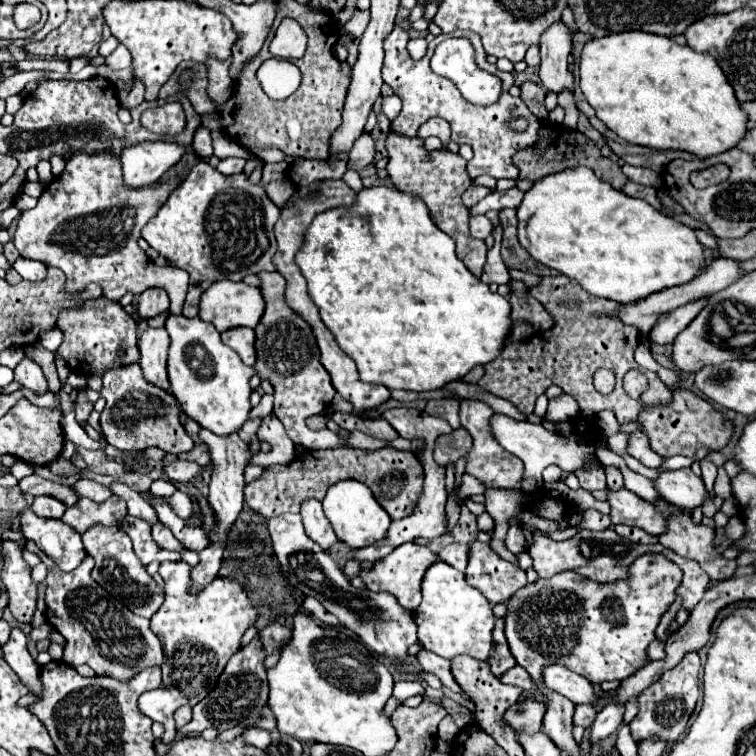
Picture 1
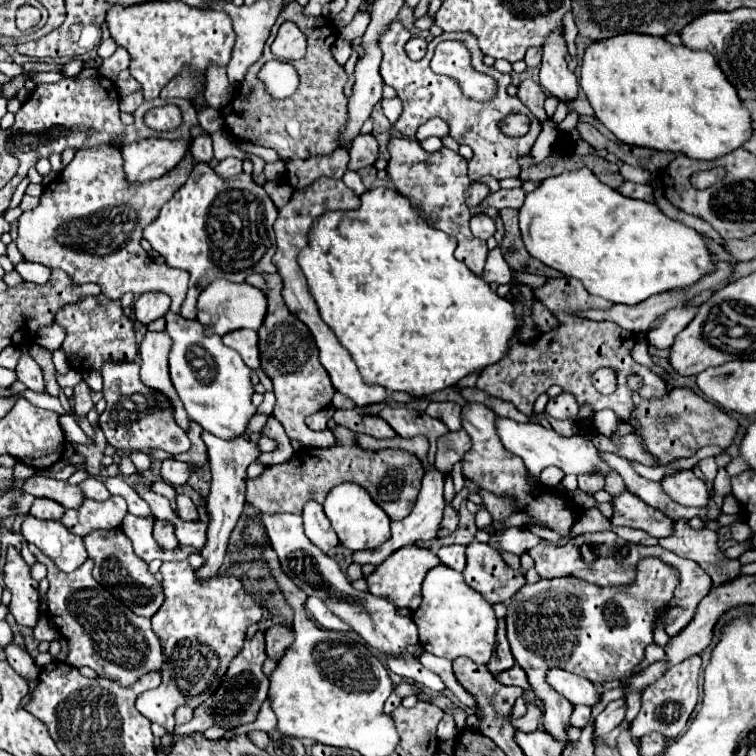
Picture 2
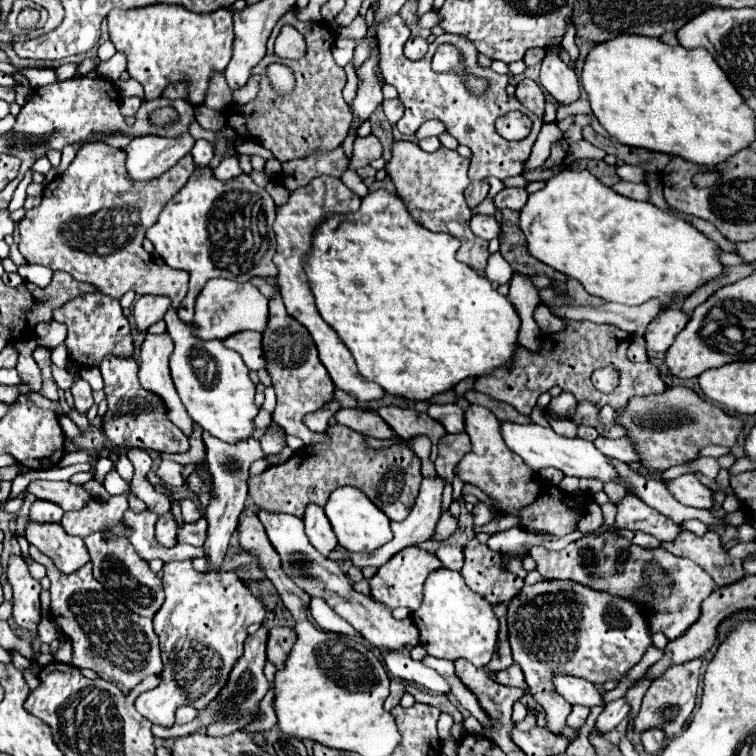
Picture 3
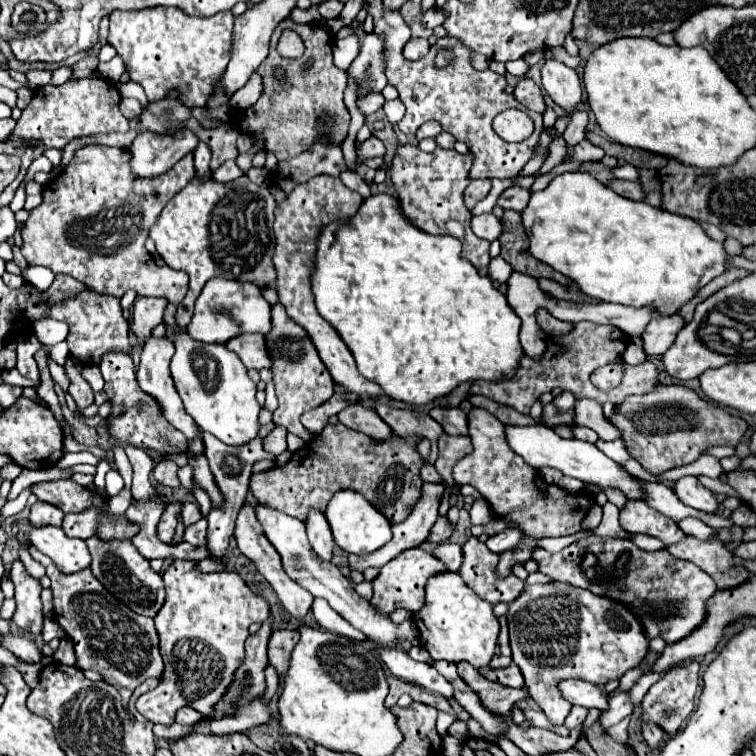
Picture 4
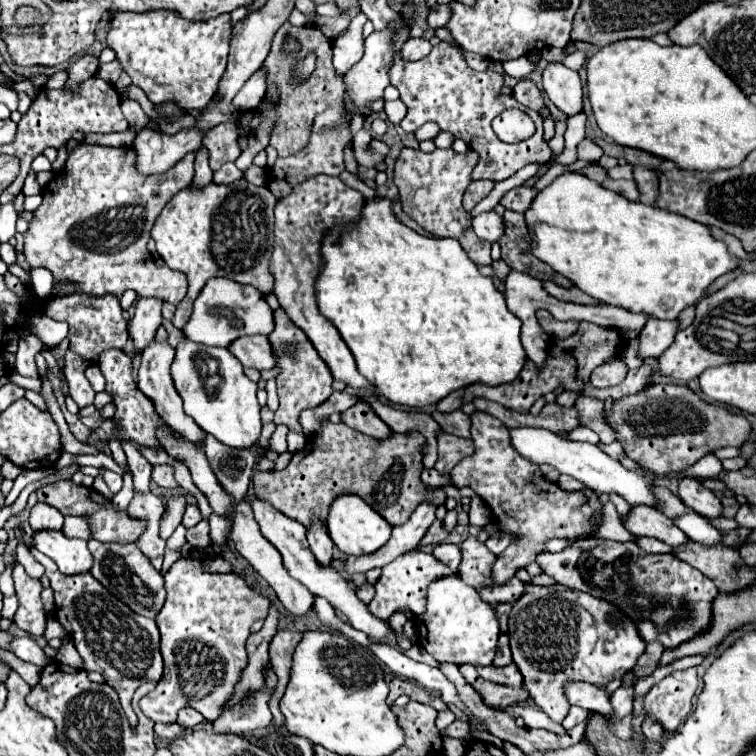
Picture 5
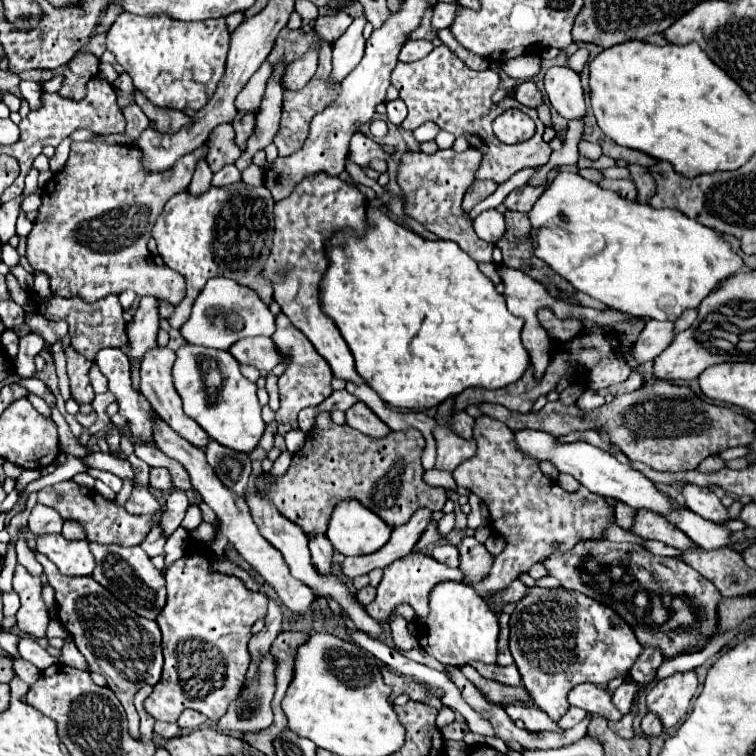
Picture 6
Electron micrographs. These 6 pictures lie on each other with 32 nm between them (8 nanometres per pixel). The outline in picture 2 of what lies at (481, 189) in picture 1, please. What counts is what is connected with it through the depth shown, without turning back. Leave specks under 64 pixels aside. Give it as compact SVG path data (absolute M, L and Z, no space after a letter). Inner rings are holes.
M474 182L474 184L470 184L470 188L466 190L466 194L464 194L464 198L466 198L466 206L468 208L474 208L482 198L486 198L488 196L488 186L484 186L484 184L478 184L478 182Z

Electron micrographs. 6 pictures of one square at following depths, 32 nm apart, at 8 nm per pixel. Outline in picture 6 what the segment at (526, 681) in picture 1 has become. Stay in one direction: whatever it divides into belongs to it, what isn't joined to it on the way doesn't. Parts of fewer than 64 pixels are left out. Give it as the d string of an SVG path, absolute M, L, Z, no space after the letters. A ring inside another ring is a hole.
M478 664L478 672L484 676L484 678L490 678L490 680L496 680L500 684L508 684L508 686L520 686L520 672L514 664L510 666L486 666L486 664Z

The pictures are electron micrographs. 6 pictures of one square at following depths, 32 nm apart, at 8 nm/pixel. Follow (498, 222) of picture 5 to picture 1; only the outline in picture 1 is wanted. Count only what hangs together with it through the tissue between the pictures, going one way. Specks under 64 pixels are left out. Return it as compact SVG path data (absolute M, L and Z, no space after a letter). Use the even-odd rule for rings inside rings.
M472 216L470 218L470 236L472 238L478 238L478 240L484 240L486 236L490 236L492 232L492 224L486 216Z

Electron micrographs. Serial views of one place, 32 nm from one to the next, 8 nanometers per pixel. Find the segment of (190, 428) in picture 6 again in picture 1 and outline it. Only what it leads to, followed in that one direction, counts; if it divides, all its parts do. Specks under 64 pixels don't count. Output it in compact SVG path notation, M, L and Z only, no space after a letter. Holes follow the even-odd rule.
M148 328L140 336L140 366L142 374L148 382L170 390L168 374L166 374L166 352L170 346L170 338L166 328Z

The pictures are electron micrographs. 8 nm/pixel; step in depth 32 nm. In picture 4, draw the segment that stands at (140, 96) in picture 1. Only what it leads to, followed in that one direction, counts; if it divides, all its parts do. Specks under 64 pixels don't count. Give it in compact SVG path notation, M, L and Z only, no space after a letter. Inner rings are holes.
M122 98L120 100L120 110L122 110L122 114L126 118L136 118L140 114L142 106L140 106L140 102L136 98Z

